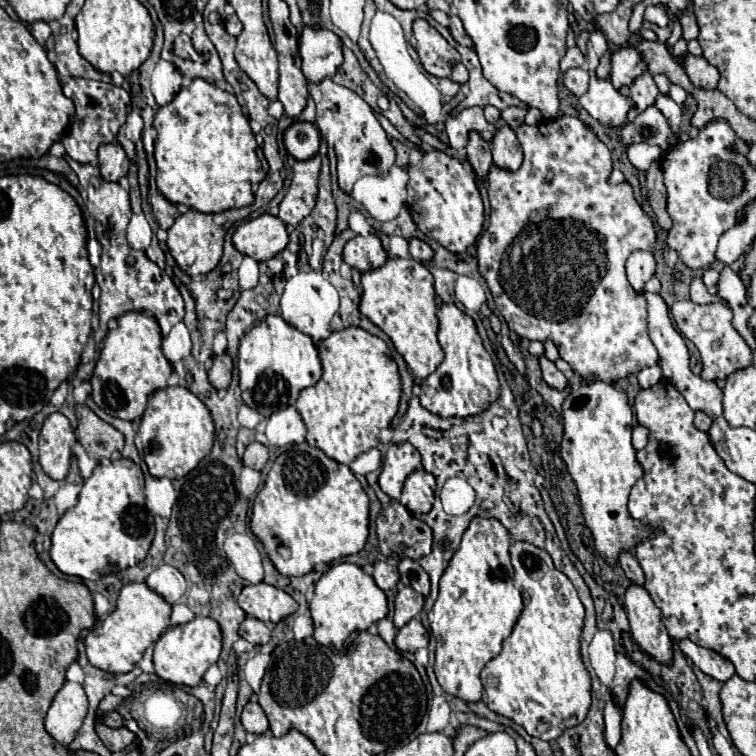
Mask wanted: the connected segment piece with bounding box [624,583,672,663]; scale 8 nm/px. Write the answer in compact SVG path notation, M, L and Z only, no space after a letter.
M630 583L624 597L624 607L630 619L634 641L656 661L672 661L672 641L662 623L662 613L654 605L650 593L636 583Z

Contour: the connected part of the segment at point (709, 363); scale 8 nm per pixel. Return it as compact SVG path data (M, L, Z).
M676 301L670 307L670 315L678 327L678 331L688 337L700 353L704 353L704 371L700 377L716 381L728 377L732 369L742 369L744 365L752 365L752 349L742 339L742 335L732 325L732 309L720 301L710 305L698 305L692 301Z

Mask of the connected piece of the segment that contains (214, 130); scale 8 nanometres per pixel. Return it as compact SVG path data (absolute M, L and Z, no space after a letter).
M192 79L192 83L182 87L168 105L158 109L154 115L154 129L158 133L154 141L154 157L158 165L156 183L158 191L168 201L182 203L200 213L222 213L254 203L252 189L266 177L268 161L262 153L262 147L254 139L248 117L242 113L236 95L222 91L204 79Z

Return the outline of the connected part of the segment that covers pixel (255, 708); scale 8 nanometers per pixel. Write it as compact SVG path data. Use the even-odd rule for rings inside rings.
M250 701L250 703L244 707L244 711L242 711L242 725L244 725L246 731L250 731L250 733L254 733L254 735L266 733L266 731L270 729L264 709L262 709L258 703L254 703L254 701Z

